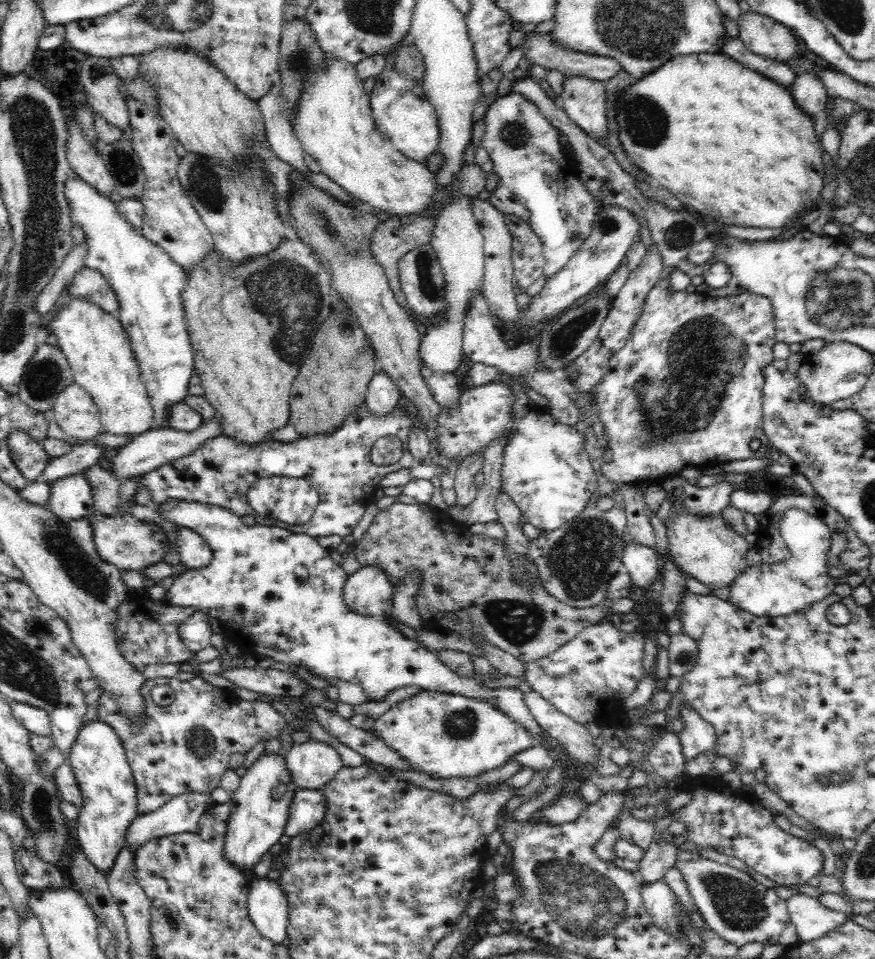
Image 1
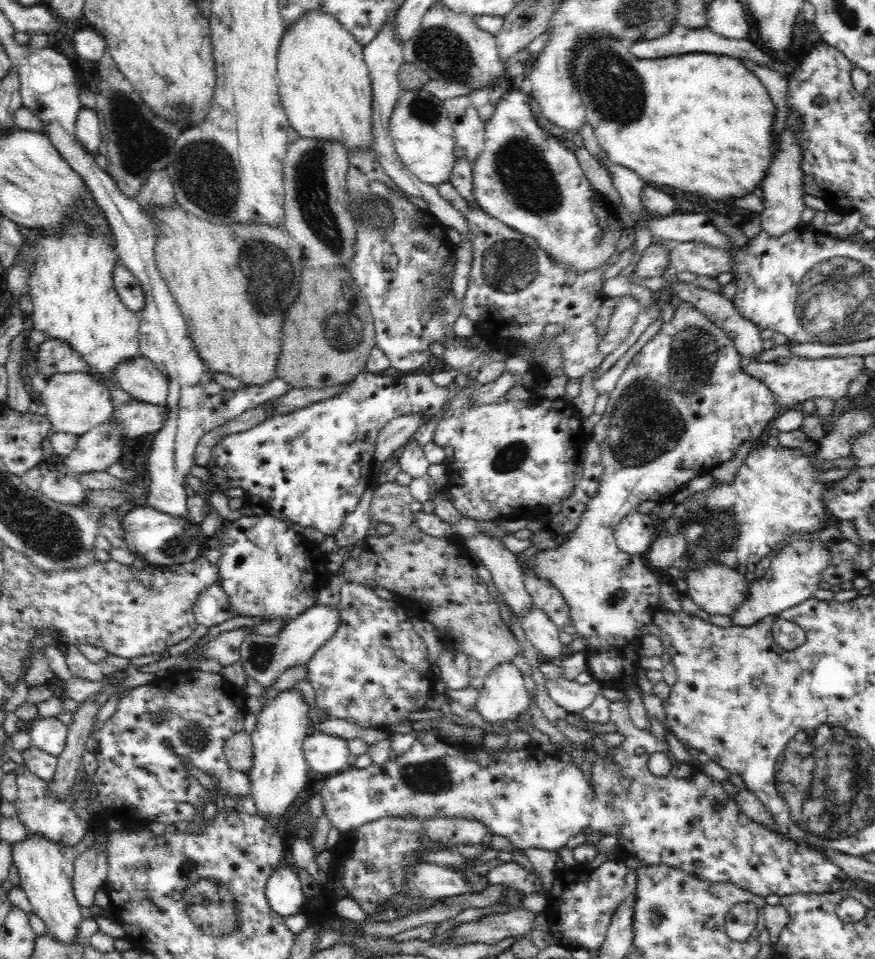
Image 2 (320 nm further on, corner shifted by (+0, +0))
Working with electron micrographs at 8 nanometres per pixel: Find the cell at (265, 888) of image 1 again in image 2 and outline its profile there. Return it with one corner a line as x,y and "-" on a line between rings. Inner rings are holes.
283,864
273,871
265,888
270,907
284,917
300,913
307,900
293,867

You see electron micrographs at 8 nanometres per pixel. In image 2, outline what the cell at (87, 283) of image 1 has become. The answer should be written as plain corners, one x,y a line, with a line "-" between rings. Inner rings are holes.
122,264
116,267
113,272
114,287
118,292
120,301
131,312
140,314
146,308
146,294
142,288
142,284
136,279
136,276
131,273

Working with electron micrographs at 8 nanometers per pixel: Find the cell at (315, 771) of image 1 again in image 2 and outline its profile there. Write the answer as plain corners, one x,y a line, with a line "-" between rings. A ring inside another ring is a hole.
315,732
304,739
303,751
313,778
318,780
342,773
351,754
346,739

